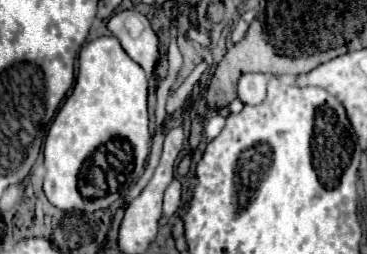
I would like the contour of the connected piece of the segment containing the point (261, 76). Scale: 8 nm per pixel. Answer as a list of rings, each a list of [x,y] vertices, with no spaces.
[[[245,73],[239,79],[239,99],[245,105],[257,105],[265,99],[265,89],[267,89],[269,75],[265,73]]]

